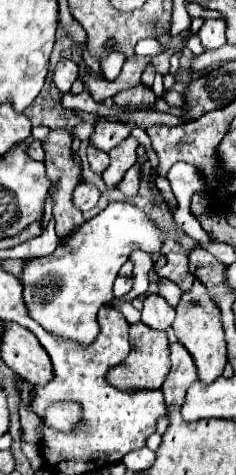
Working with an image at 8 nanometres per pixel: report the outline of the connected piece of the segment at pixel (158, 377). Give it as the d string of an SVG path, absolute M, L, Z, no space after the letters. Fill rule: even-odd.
M134 323L130 325L130 347L128 359L108 369L106 381L118 389L160 389L170 371L168 335L164 331L152 331L152 327L144 323Z

